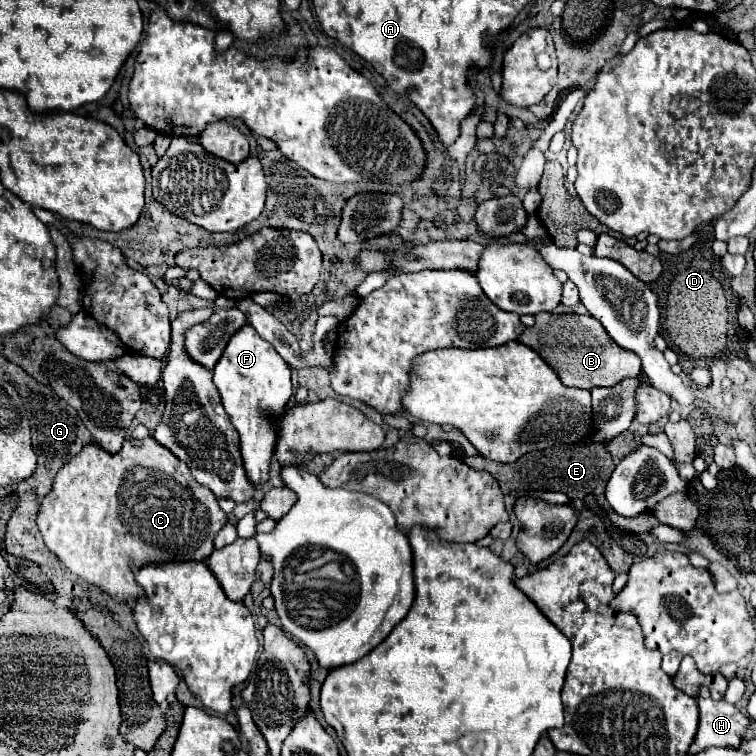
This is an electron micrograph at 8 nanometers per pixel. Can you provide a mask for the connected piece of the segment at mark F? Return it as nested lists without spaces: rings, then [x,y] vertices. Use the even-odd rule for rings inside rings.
[[[246,326],[230,338],[212,372],[214,384],[222,396],[224,410],[240,434],[240,452],[246,476],[254,488],[260,488],[264,482],[268,482],[272,450],[276,442],[274,418],[284,412],[292,396],[290,366],[282,360],[270,342],[260,338],[252,326]]]

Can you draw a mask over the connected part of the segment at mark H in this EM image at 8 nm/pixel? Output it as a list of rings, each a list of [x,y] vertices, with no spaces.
[[[706,686],[700,688],[698,706],[700,726],[688,754],[698,754],[710,746],[738,748],[748,730],[750,718],[744,716],[734,704],[728,704],[724,700],[712,700],[710,690]]]

